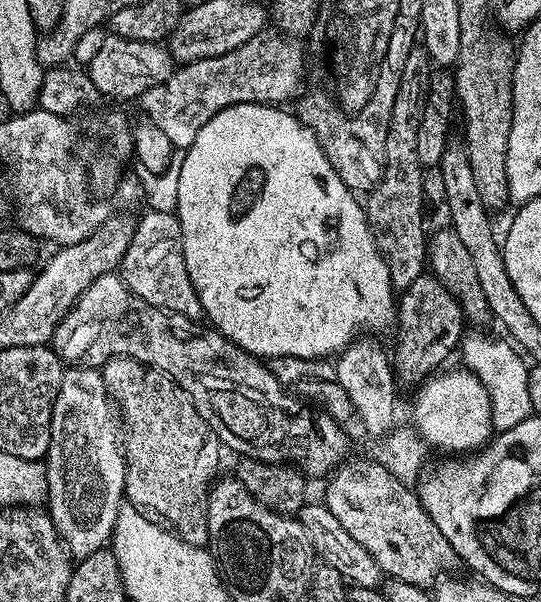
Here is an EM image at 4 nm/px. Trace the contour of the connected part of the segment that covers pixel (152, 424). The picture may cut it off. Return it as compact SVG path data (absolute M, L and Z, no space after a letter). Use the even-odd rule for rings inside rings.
M113 356L110 357L106 363L107 365L102 365L101 368L103 381L105 382L107 392L110 394L112 401L117 405L117 412L121 417L122 427L125 429L125 459L127 462L127 473L125 474L126 503L132 504L142 516L149 518L149 522L153 522L162 528L170 529L170 531L180 536L185 542L189 542L189 546L207 548L211 538L209 534L209 522L207 521L207 493L210 492L213 487L213 481L217 476L215 471L219 468L220 434L211 428L207 417L201 411L199 405L195 403L195 399L193 399L173 377L166 376L164 372L159 372L150 363L135 360L132 356Z

